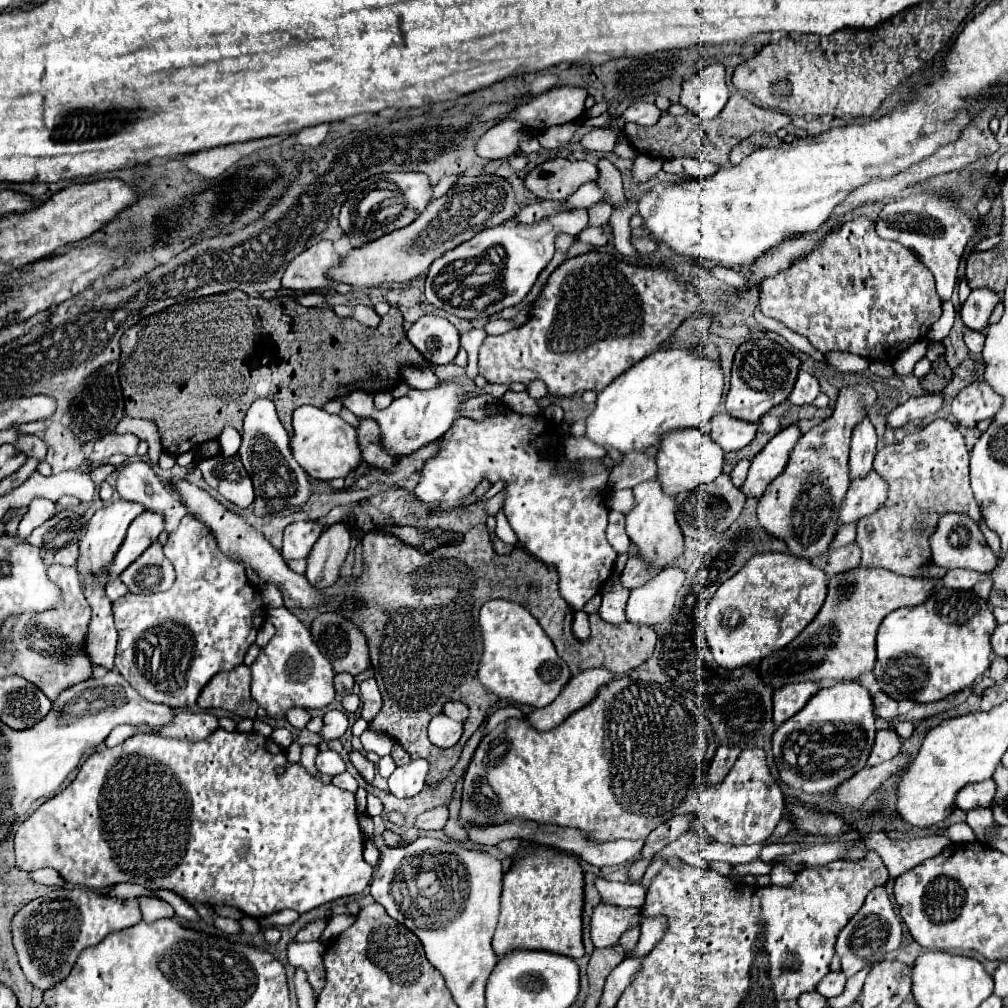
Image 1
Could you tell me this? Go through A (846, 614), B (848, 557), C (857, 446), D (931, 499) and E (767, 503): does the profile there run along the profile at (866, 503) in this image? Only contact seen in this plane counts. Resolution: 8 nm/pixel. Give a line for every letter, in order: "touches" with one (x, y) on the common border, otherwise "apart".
A: apart
B: apart
C: touches (862, 476)
D: touches (887, 493)
E: touches (842, 503)

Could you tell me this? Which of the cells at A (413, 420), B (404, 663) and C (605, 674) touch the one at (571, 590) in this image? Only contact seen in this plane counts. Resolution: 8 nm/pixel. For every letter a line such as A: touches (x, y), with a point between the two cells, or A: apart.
A: touches (449, 427)
B: touches (554, 569)
C: apart

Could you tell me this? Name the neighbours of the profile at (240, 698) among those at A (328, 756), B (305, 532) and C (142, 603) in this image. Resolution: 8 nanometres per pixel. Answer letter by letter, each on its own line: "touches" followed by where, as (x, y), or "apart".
A: apart
B: apart
C: touches (212, 677)

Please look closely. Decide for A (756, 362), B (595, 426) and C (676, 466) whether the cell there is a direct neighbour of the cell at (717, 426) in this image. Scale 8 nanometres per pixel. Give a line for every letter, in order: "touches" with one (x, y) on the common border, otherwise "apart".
A: touches (738, 418)
B: touches (710, 420)
C: touches (715, 442)

